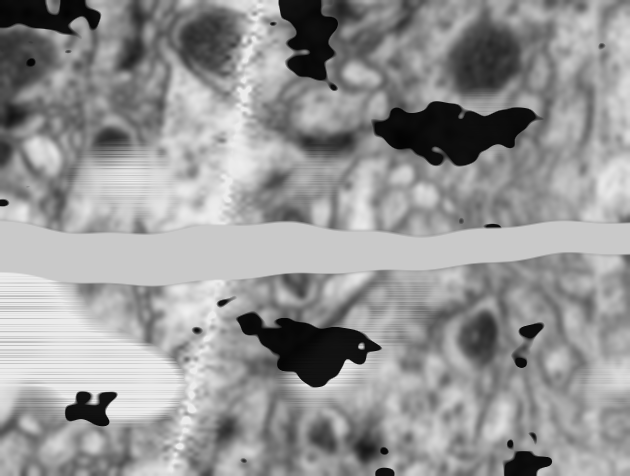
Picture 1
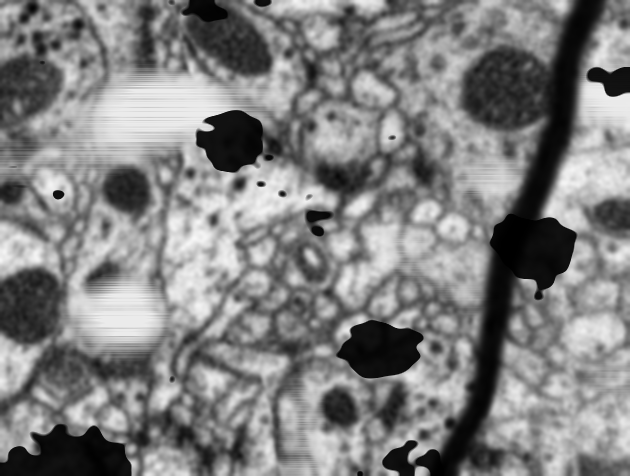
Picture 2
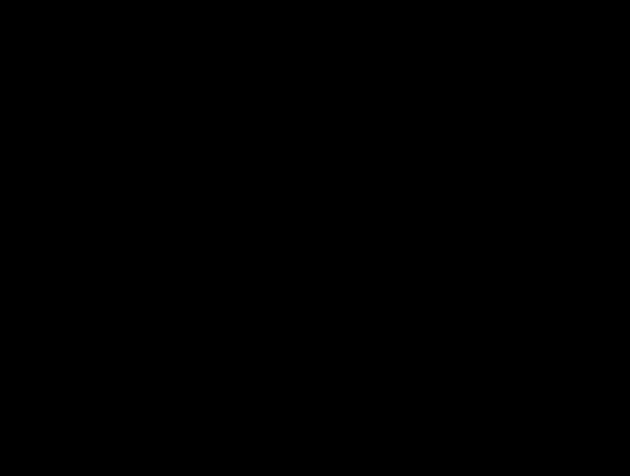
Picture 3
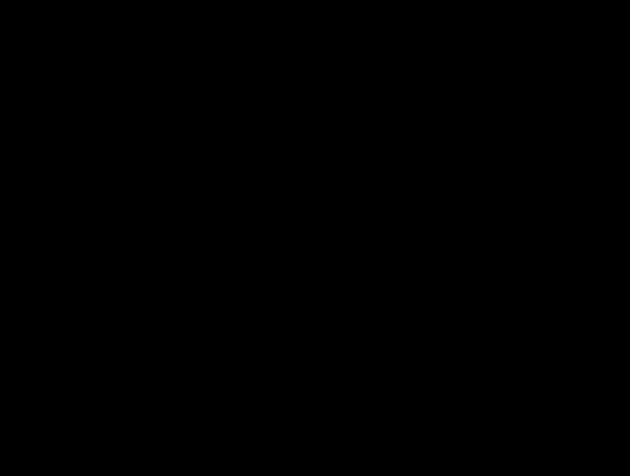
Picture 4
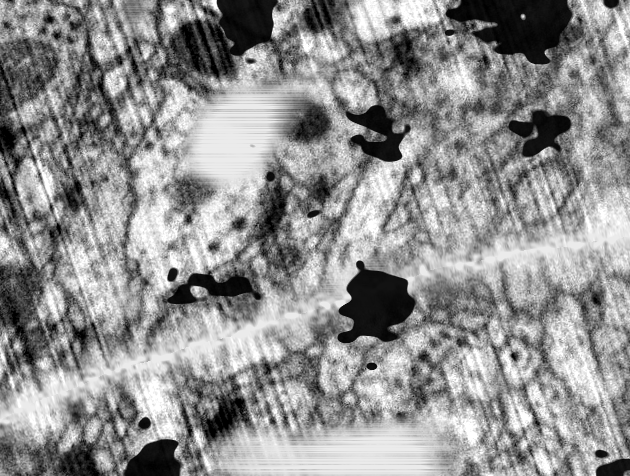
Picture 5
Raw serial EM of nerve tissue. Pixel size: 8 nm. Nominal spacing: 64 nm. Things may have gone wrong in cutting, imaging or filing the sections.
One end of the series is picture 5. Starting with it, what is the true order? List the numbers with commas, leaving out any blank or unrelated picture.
5, 1, 2

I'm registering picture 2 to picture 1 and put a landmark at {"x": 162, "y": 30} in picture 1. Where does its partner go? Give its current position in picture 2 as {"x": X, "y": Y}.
{"x": 173, "y": 52}

